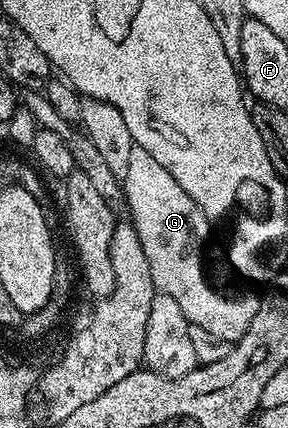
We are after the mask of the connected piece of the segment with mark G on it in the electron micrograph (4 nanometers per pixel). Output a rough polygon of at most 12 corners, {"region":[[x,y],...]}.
{"region":[[134,147],[123,200],[158,293],[236,342],[258,297],[209,265],[211,221]]}

